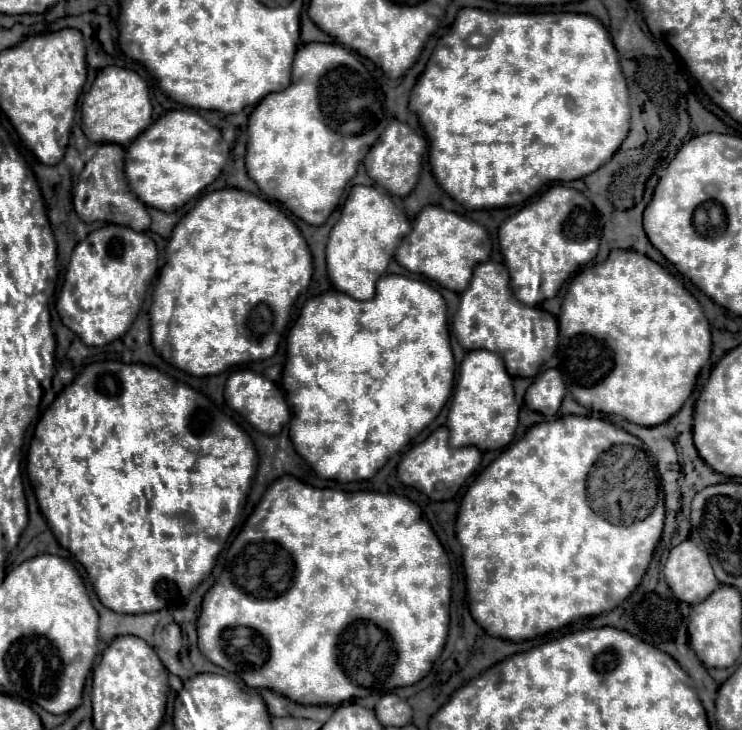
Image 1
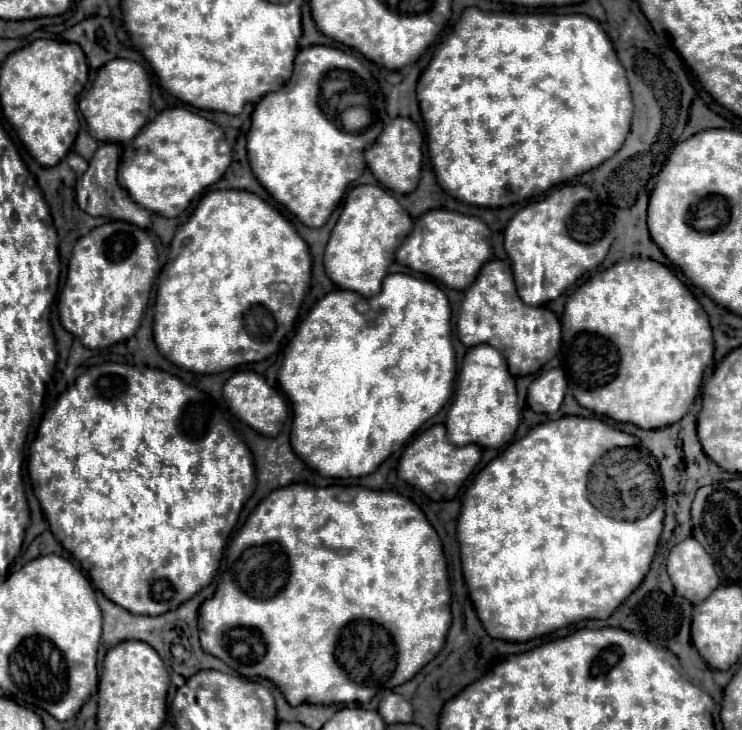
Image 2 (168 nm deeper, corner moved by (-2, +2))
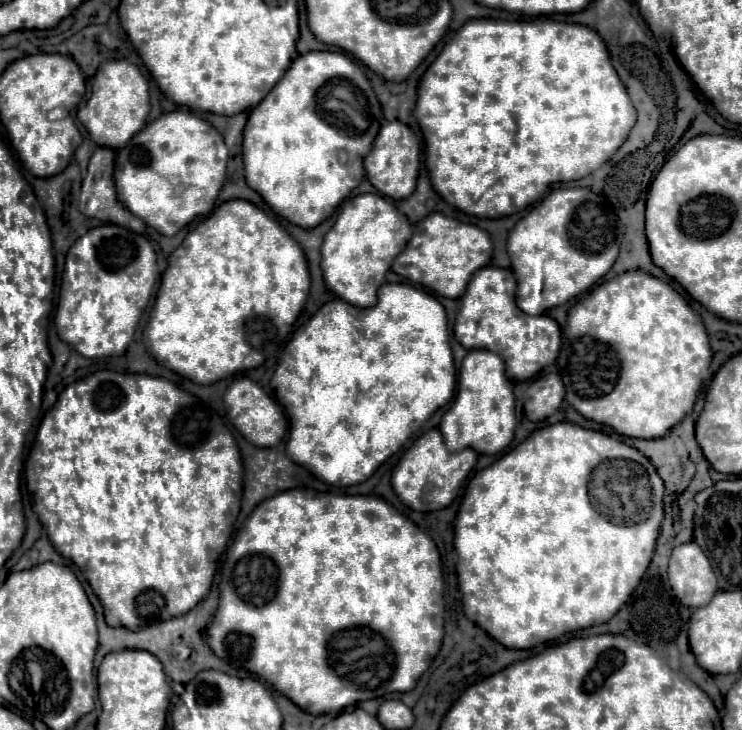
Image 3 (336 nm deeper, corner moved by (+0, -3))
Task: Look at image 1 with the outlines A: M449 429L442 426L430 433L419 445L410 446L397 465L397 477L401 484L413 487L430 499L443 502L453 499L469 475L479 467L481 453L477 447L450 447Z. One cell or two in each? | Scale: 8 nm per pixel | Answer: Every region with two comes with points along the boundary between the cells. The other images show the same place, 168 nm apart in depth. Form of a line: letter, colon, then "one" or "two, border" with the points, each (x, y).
A: one

